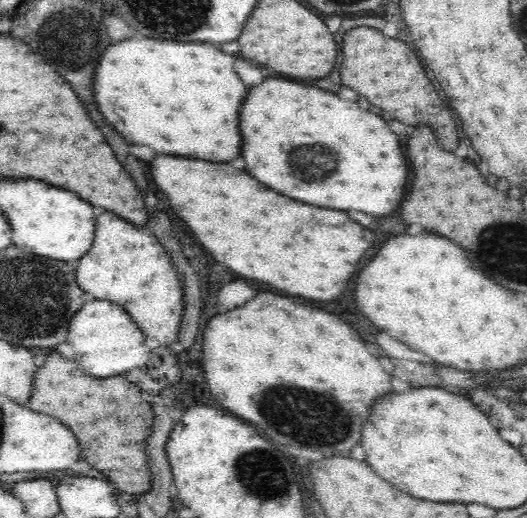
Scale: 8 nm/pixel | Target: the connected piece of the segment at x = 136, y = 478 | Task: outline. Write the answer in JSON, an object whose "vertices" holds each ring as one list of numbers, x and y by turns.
{"vertices":[[54,352,46,358,44,366,38,368,34,374,34,386,30,392,29,404,34,412,42,412,58,418,76,434,80,444,80,458,88,462,92,468,96,468,93,470,94,474,107,479,117,493,127,492,137,496,150,488,150,472,146,466,144,448,146,448,146,436,152,430,152,408,148,402,142,400,138,386,130,384,122,376,92,378,92,376,86,376,84,372,80,374,80,368,76,362,66,360,58,352]]}

